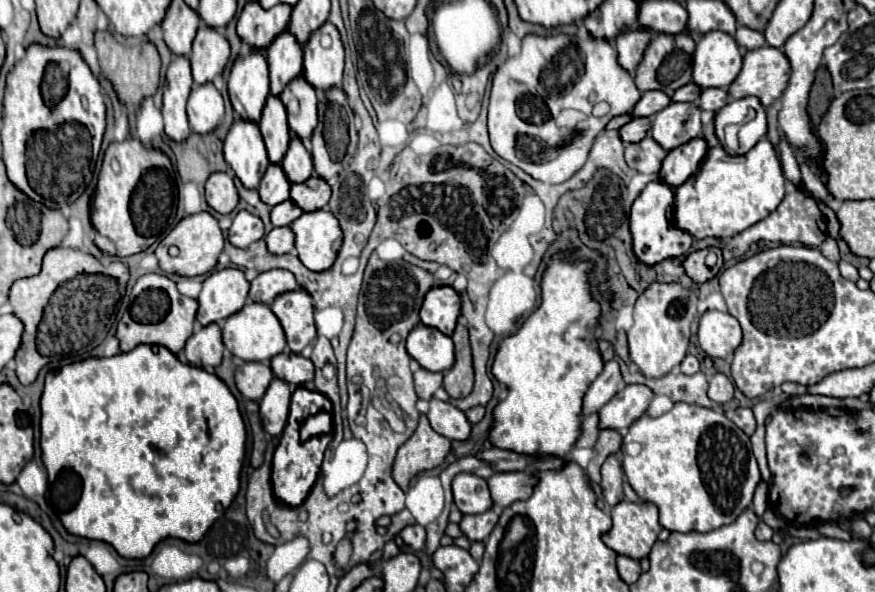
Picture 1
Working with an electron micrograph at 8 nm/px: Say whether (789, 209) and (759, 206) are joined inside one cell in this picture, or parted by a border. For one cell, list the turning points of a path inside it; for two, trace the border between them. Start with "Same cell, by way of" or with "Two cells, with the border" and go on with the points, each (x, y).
Two cells, with the border (725, 242), (727, 239), (731, 239), (731, 237), (746, 231), (751, 225), (766, 219), (777, 209), (786, 195), (785, 178)

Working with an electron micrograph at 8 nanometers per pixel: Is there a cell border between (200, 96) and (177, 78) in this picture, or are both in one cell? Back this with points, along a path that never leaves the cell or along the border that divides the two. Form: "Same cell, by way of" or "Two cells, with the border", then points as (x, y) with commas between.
Two cells, with the border (192, 132), (191, 126), (188, 122), (186, 104), (189, 95), (191, 94), (192, 86), (194, 84)

